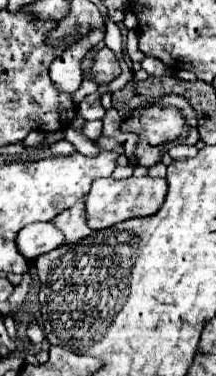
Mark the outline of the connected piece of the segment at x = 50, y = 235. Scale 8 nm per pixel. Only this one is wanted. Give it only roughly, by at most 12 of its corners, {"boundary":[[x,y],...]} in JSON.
{"boundary":[[53,222],[29,224],[17,236],[27,260],[65,242]]}

